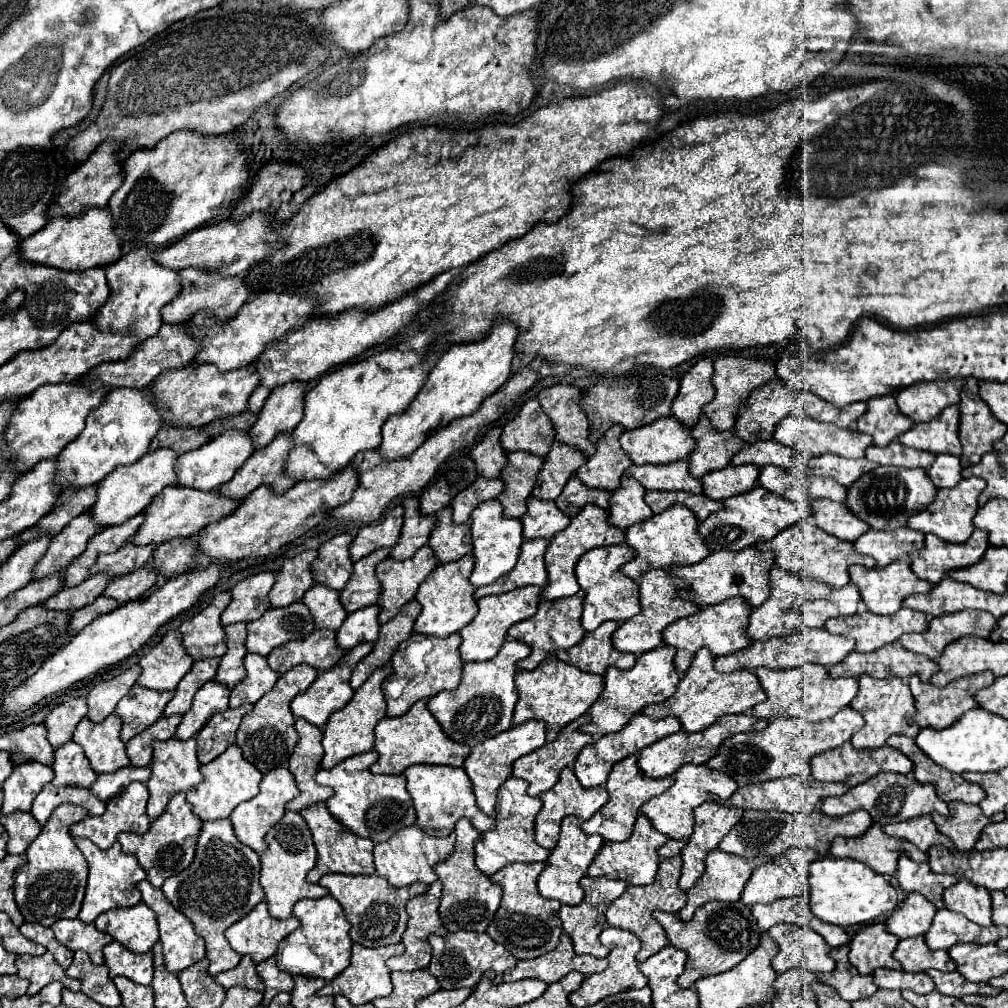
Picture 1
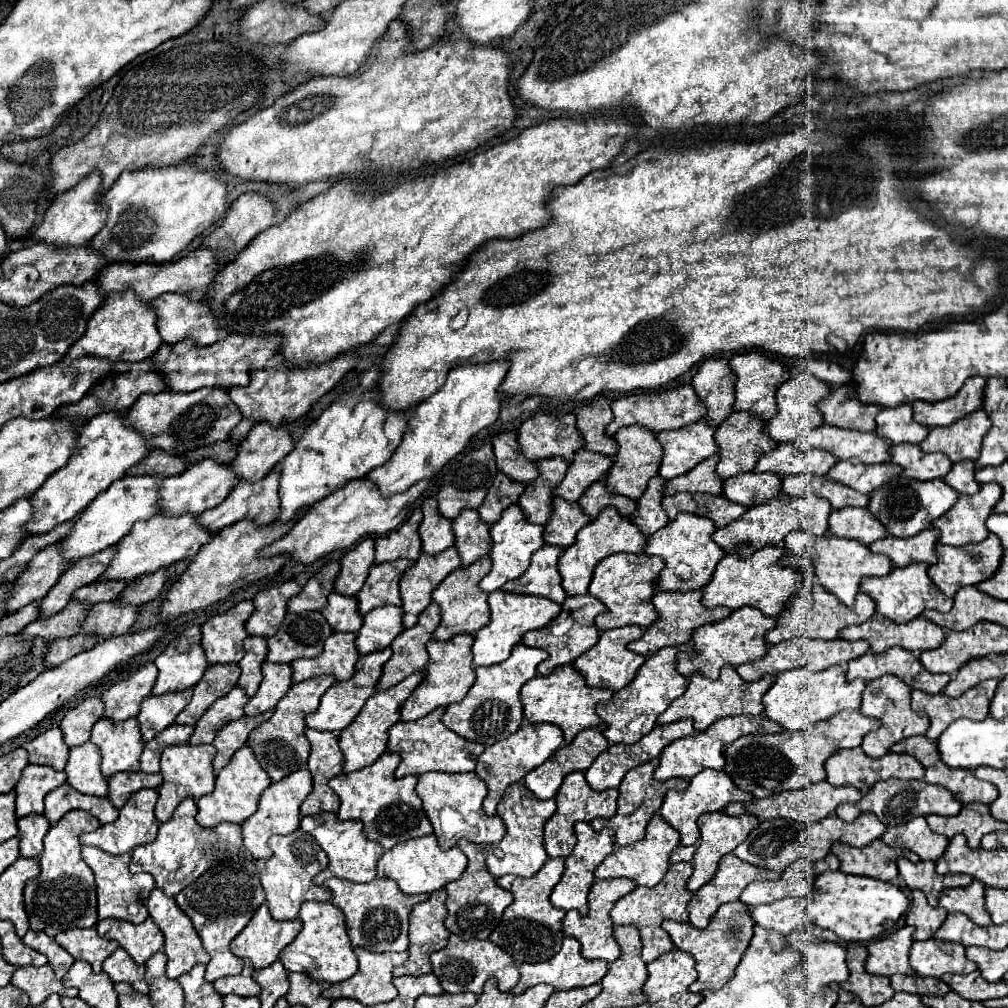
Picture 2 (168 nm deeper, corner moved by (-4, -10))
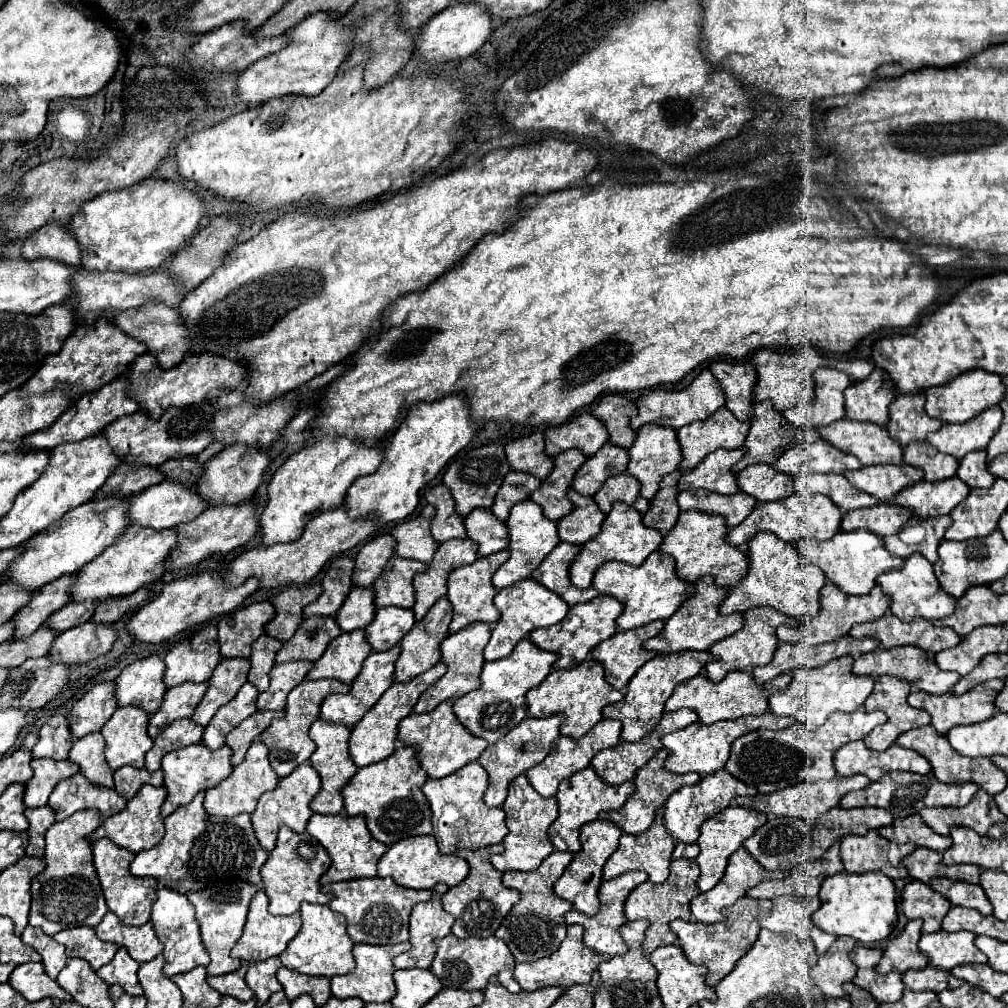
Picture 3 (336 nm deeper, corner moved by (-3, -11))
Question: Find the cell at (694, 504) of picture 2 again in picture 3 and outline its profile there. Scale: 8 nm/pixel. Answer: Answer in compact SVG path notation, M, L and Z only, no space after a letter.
M703 489L681 491L677 495L677 505L681 511L703 511L709 515L721 515L727 521L727 527L739 525L757 505L751 495L735 493L735 495L719 495Z

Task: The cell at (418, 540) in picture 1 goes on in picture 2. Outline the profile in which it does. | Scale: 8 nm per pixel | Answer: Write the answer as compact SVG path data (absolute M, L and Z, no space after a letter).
M426 496L422 502L424 520L420 524L420 538L422 538L422 552L424 554L438 554L450 546L454 546L454 532L452 520L444 518L438 512L436 498Z

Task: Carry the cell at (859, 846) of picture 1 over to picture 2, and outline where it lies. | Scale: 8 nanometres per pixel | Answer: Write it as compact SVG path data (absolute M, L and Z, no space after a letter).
M874 840L868 846L854 848L850 844L836 842L832 846L832 852L840 858L842 862L842 872L846 874L864 874L880 880L892 880L898 876L898 866L896 860L898 856L906 856L910 860L918 860L918 856L912 850L904 848L892 848L884 844L882 840Z

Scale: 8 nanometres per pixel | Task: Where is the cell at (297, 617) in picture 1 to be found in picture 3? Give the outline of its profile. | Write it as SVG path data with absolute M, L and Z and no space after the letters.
M309 617L303 619L291 641L283 643L283 649L279 649L275 661L317 661L323 651L327 649L327 643L341 635L341 629L335 623L335 617Z

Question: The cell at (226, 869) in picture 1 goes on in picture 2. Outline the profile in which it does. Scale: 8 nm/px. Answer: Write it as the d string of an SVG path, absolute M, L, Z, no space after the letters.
M238 862L232 866L216 866L210 868L196 882L186 886L178 896L178 906L190 916L198 936L206 952L210 954L210 962L206 966L206 980L214 982L224 976L238 974L242 968L242 960L230 952L230 942L238 936L240 930L250 922L256 908L266 900L262 884L260 884L260 866L252 862Z

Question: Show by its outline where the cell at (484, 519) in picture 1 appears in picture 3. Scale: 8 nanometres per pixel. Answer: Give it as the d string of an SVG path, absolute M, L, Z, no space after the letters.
M531 499L521 501L517 505L513 505L509 519L507 519L507 535L509 535L509 559L507 563L503 563L497 573L493 575L493 587L495 589L503 589L509 587L521 579L531 577L531 573L539 567L539 563L553 551L553 547L559 543L557 537L557 523L547 519L541 511L539 505L535 505Z

